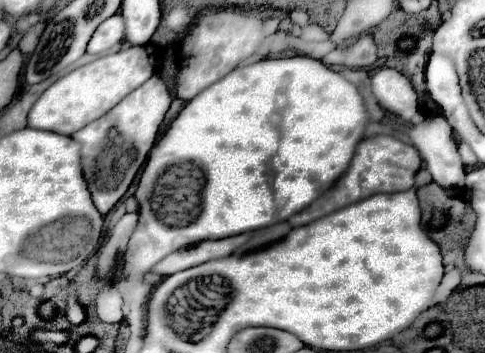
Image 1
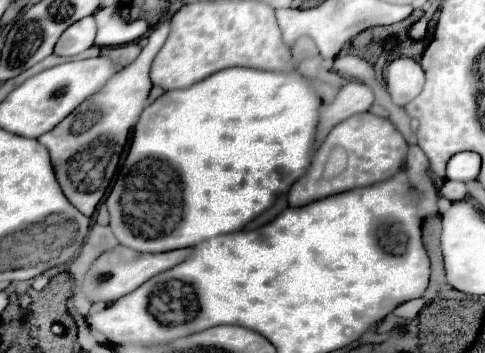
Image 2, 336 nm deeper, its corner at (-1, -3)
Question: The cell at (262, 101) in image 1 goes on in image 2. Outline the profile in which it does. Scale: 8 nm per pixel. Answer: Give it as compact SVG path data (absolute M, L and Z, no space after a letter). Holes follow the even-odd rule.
M225 68L225 70L219 70L211 76L207 76L199 84L193 84L191 88L167 90L163 96L159 96L153 104L149 104L143 110L139 122L135 124L129 154L117 174L115 186L111 188L109 196L105 200L105 206L109 210L109 226L115 234L115 238L119 240L119 244L133 248L137 252L167 252L167 250L175 250L175 248L189 248L189 246L195 246L199 240L207 240L207 238L213 238L219 234L229 234L229 232L241 230L247 222L251 222L255 216L265 212L281 194L289 192L291 184L307 172L307 166L311 164L311 158L313 158L313 140L315 140L315 126L319 122L319 106L321 106L321 98L315 94L315 90L307 84L307 80L299 72L283 74L283 72L265 72L265 70L253 70L253 68Z

